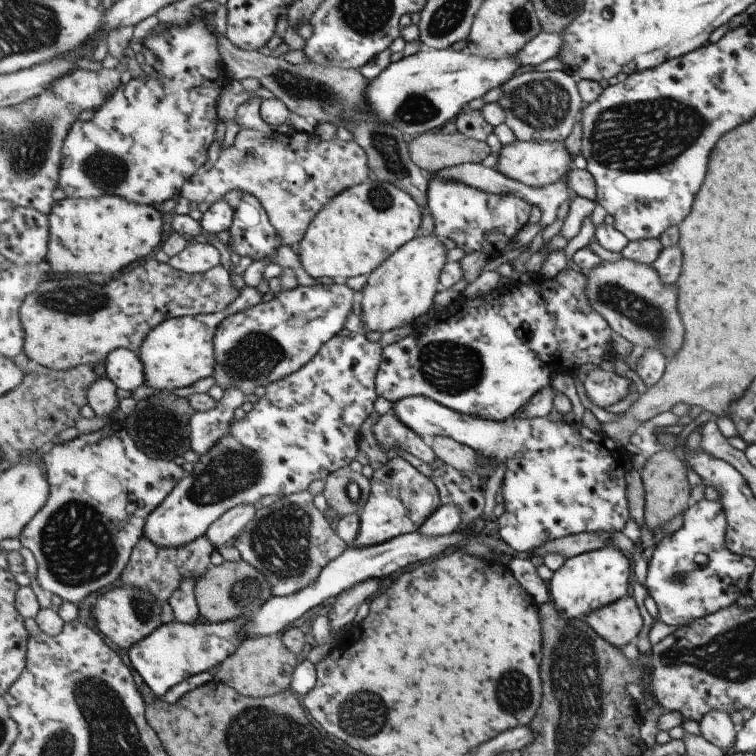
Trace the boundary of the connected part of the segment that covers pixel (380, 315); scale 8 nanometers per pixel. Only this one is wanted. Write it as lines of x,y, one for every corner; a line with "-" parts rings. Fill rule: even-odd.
437,235
422,237
417,236
411,242
401,247
395,255
387,259
376,271
367,276
367,282
361,289
362,300
359,319
362,322
362,330
367,334
369,332
389,332
389,330
397,330
405,324
417,324
417,320
423,315
427,315
432,310
437,293
442,289
440,284
440,274
443,272
445,256
447,256
447,248
443,246
442,238

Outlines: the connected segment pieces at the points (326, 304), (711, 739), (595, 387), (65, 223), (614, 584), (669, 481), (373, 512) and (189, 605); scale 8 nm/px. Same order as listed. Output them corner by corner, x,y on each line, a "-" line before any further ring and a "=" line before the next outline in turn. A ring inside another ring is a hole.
336,280
332,285
299,285
294,289
282,288
269,301
260,302
256,307
228,316
214,336
217,359
214,380
225,389
238,388
248,395
261,386
265,388
281,379
287,379
315,359
320,354
320,348
345,328
345,320
353,310
353,296
355,291
342,280
=
708,712
698,726
703,740
719,747
724,753
733,752
736,732
727,713
=
600,367
587,374
583,386
588,398
601,408
607,408
615,402
627,398
634,384
629,378
617,375
615,371
607,372
=
120,196
98,199
66,197
57,201
50,217
51,236
47,262
54,272
101,273
107,277
129,264
149,258
164,242
163,215
158,207
129,202
=
605,547
572,557
550,579
552,601
563,618
583,619
585,615
616,603
629,592
631,562
617,547
=
673,448
657,451
645,462
642,475
646,490
646,524
651,531
673,520
677,514
683,514
691,506
691,484
687,472
685,462
673,452
=
394,457
389,459
380,469
373,473
371,478
372,494
368,503
364,506
364,511
360,514
361,528
353,546
348,548
364,549
375,547
390,540
409,533
417,533
420,528
429,520
432,514
442,505
440,490
436,482
431,478
421,474
413,464
409,464
405,458
=
187,577
172,594
169,602
173,608
175,622
197,623
200,621
200,610
196,599
197,577

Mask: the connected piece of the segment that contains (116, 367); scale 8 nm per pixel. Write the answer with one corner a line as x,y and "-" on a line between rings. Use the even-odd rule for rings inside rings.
125,347
116,348
106,358
105,374
118,388
129,392
146,382
146,372
140,356

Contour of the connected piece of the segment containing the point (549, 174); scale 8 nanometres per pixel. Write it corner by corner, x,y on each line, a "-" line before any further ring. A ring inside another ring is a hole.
517,138
501,146
497,166
497,169
505,176
533,188
548,187
550,184
563,180
571,168
573,168
573,158
566,147
566,143
540,143
522,141

